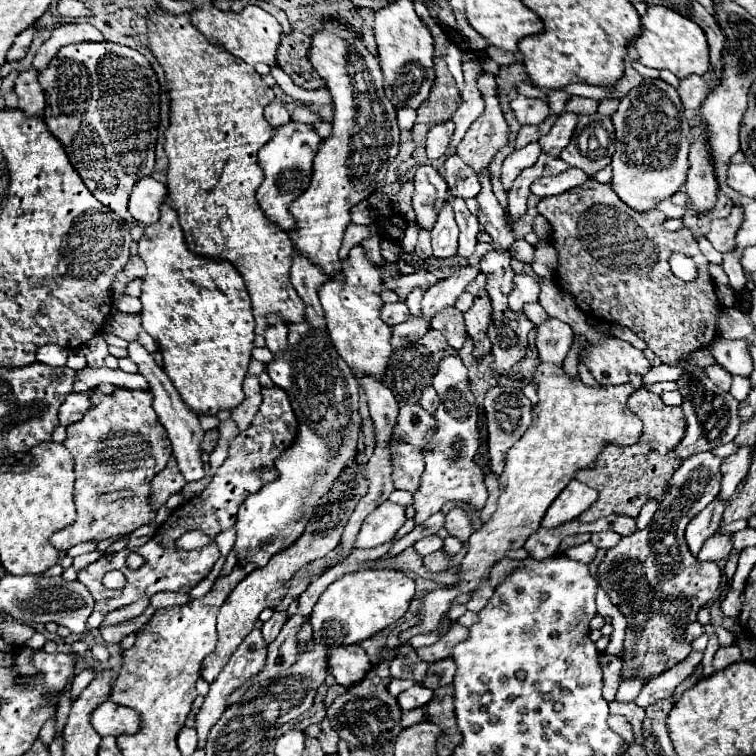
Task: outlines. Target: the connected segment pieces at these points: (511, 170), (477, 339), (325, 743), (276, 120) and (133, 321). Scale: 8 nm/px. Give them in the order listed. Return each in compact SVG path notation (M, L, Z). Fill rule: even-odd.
M529 143L527 147L513 151L501 167L501 183L505 193L509 191L509 187L513 185L513 179L517 179L517 175L525 169L525 167L533 167L533 163L537 163L537 155L541 153L539 143Z
M479 291L475 295L473 307L463 313L467 333L475 343L475 349L473 349L473 359L475 361L481 361L485 355L491 353L491 341L487 337L487 329L489 329L489 323L491 323L491 309L493 307L491 307L489 293Z
M323 719L321 723L319 723L319 727L321 727L321 733L319 733L319 743L321 743L321 747L325 749L325 753L327 755L333 755L335 751L337 751L337 741L339 741L339 735L337 735L337 731L333 731L331 727L331 723L329 723L329 719Z
M275 99L273 103L269 103L265 107L265 119L271 123L271 127L281 127L281 125L291 121L291 117L289 117L289 113L287 113L281 99Z
M113 313L107 321L105 321L105 327L103 331L107 333L113 333L125 341L133 341L137 339L139 331L143 331L143 325L141 325L141 315L125 315L125 313Z

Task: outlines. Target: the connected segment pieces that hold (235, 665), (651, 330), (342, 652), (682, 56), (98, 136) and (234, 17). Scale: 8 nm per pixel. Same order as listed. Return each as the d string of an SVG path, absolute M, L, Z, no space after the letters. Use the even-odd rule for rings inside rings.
M249 633L243 643L239 645L239 649L233 653L233 657L229 659L229 663L223 667L223 671L219 673L217 681L211 683L211 689L205 697L205 703L201 705L199 713L197 713L197 719L195 719L195 729L199 733L199 743L197 743L197 749L205 749L205 743L207 743L207 737L209 737L209 731L211 727L217 723L217 719L223 715L223 711L227 709L225 703L229 703L229 695L241 687L241 683L253 679L253 675L261 673L263 667L265 667L265 651L267 651L267 643L263 641L263 635L261 633Z
M589 179L573 191L541 199L537 209L553 227L551 243L559 255L557 281L567 293L575 297L577 307L585 315L629 327L647 343L653 353L663 359L665 365L679 365L679 361L683 361L689 353L713 343L713 339L717 337L717 317L721 313L721 303L715 295L715 285L707 269L709 261L701 255L691 229L683 227L679 231L667 231L663 227L667 217L661 211L633 211L631 207L625 207L625 203L621 203L617 193L609 185L597 183L595 179ZM675 251L695 259L699 269L695 281L685 283L671 273L669 257Z
M361 645L329 649L329 673L335 675L335 681L347 689L361 683L371 669L373 663Z
M667 7L647 9L647 13L641 17L641 35L633 39L633 47L639 53L639 63L653 69L669 69L679 79L709 71L709 45L703 29Z
M101 41L101 43L75 43L75 45L65 45L61 47L61 51L51 59L51 63L47 65L45 71L39 73L39 83L45 91L45 99L47 99L47 107L45 107L45 123L49 127L49 131L63 143L75 171L81 175L83 183L87 185L87 189L111 211L115 211L119 217L127 215L127 201L129 201L129 193L133 189L133 185L145 177L151 175L153 165L155 165L155 139L157 139L157 125L159 125L159 83L157 77L153 73L153 69L149 67L147 59L131 49L131 47L123 47L117 43L109 43L109 41Z
M209 1L209 3L197 5L197 11L191 13L191 21L195 27L199 27L203 31L203 35L209 41L221 43L229 53L243 59L245 63L249 63L249 65L255 65L255 63L273 65L275 63L277 47L281 41L281 25L277 23L277 19L273 15L269 15L261 7L247 5L241 13L233 13L233 11L219 11Z

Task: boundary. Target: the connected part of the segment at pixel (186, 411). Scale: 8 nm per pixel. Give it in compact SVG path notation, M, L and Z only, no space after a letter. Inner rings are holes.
M133 341L133 343L129 343L127 351L129 351L129 359L133 359L133 361L137 363L139 373L147 379L149 391L155 395L153 409L155 409L155 413L157 413L161 425L163 425L163 427L167 429L167 433L169 433L169 439L171 439L171 445L173 445L173 455L177 457L177 463L179 463L179 469L181 469L185 481L191 483L191 481L203 479L203 477L205 477L205 471L203 471L201 447L199 447L199 445L201 445L201 439L203 439L203 433L205 433L205 431L201 429L201 423L199 423L199 419L197 419L197 413L193 413L193 411L185 405L185 401L181 399L181 395L177 393L177 389L173 387L173 383L169 381L169 377L165 375L165 371L155 363L153 355L151 355L147 349L143 349L137 341Z

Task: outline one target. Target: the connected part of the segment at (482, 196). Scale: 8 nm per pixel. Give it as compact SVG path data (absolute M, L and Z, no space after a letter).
M489 167L485 171L481 171L479 183L481 183L481 193L477 195L477 201L479 201L479 223L483 225L483 229L489 233L489 237L495 243L511 245L515 239L507 231L507 225L503 221L503 207L499 205L499 201L495 199L493 191L491 191L491 171L489 171Z

